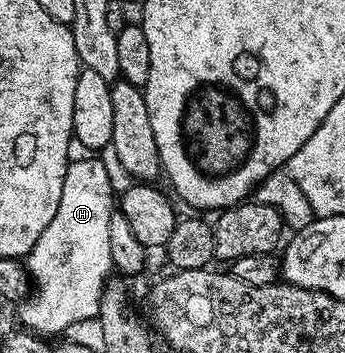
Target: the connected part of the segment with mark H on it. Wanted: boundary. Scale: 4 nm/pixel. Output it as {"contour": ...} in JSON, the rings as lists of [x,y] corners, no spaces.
{"contour":[[[83,157],[70,160],[55,216],[25,257],[35,292],[18,304],[20,324],[45,337],[75,323],[94,320],[105,282],[113,271],[109,219],[115,210],[115,192],[101,159]]]}

